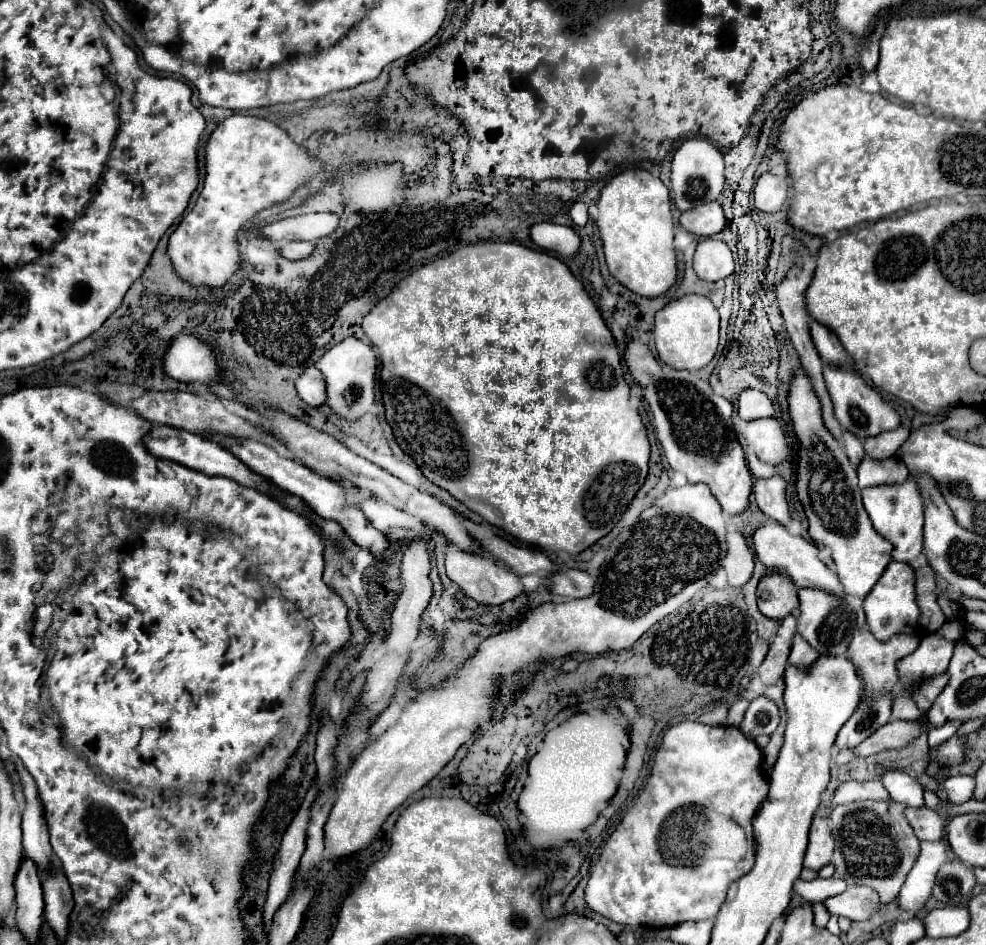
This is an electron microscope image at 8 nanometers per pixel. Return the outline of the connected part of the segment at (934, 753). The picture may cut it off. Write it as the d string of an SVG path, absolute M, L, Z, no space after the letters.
M953 736L953 738L949 738L939 750L931 750L929 752L929 760L931 762L939 762L941 766L943 764L961 764L961 760L965 758L963 756L963 746L961 746L961 742L963 742L963 738L965 736Z

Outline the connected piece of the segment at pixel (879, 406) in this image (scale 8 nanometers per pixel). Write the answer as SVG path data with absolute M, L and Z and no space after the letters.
M825 366L823 368L823 378L825 378L825 386L827 386L827 392L831 396L831 402L835 406L835 418L839 420L839 424L857 434L861 440L869 438L869 436L877 436L885 430L895 430L899 428L901 424L901 418L899 414L889 406L885 404L885 400L881 398L881 394L869 386L865 382L865 378L861 378L861 374L847 374L847 370L843 370L841 366Z

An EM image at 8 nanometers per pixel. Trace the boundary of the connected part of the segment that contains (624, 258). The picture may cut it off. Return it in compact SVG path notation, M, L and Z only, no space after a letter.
M625 168L613 176L597 200L597 228L609 272L639 296L659 296L675 284L677 260L673 250L673 216L669 190L643 168Z

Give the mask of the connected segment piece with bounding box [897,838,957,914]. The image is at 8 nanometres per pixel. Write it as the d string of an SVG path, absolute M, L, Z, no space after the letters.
M935 840L935 842L921 842L921 852L919 858L915 862L915 866L911 868L911 872L907 874L907 880L897 896L897 904L901 910L907 912L919 912L925 908L925 904L931 898L933 886L935 886L935 876L939 872L939 868L947 862L957 860L951 846L947 844L947 840Z

